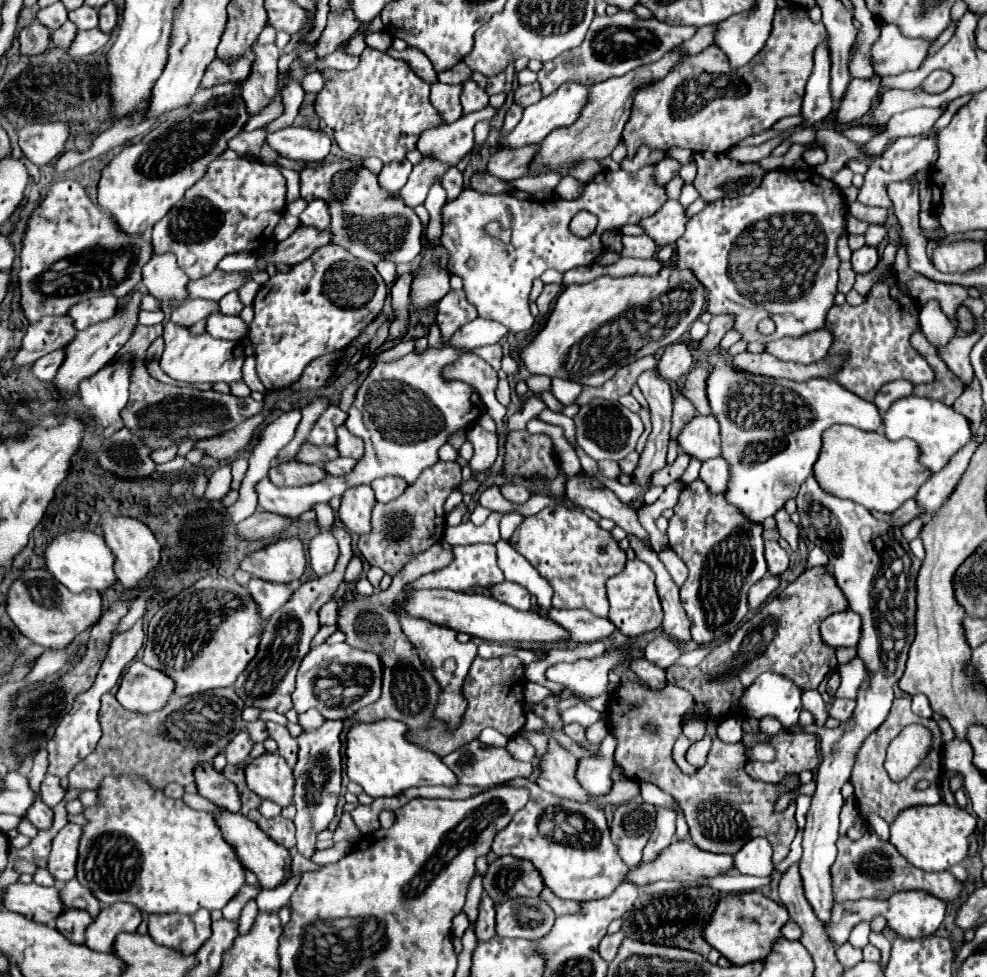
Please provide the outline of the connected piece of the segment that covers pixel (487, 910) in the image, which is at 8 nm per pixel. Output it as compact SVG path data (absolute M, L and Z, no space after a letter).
M486 895L482 897L478 907L476 935L478 935L478 941L490 941L494 937L494 903Z

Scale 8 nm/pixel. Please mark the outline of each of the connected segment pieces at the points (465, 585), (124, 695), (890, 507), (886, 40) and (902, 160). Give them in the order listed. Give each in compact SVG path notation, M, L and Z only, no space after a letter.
M464 545L464 547L452 547L452 563L440 571L428 573L416 581L412 581L404 589L404 599L418 589L450 589L450 591L478 591L478 589L490 589L492 585L498 585L504 581L504 575L496 563L496 547L494 545Z
M133 661L122 675L116 699L128 711L154 713L168 703L174 687L174 681L161 671Z
M832 425L824 433L824 445L814 465L814 477L836 497L864 505L868 511L892 513L916 495L920 485L932 477L932 471L920 465L920 447L912 439L888 441L882 433Z
M882 25L882 35L872 45L874 71L880 77L886 77L918 69L932 43L934 41L904 37L896 25Z
M930 129L924 135L914 135L914 137L900 137L894 143L890 143L882 155L874 157L872 163L868 165L868 171L864 175L864 185L860 187L860 195L858 201L864 205L872 205L872 207L892 207L892 201L886 195L886 187L892 181L904 181L908 179L912 173L918 173L920 169L930 169L936 163L938 157L938 149L936 149L936 137L938 131Z

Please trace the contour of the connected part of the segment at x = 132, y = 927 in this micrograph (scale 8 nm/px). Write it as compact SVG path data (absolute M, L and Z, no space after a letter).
M116 903L102 907L100 915L86 929L86 945L94 951L112 953L116 935L122 931L134 933L140 923L142 923L142 913L134 905Z

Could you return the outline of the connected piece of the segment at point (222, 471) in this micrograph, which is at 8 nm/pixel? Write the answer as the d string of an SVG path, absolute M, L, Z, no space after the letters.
M220 467L218 471L214 471L210 475L210 481L208 481L208 489L206 489L206 499L208 501L216 501L220 497L224 497L228 491L230 491L230 481L232 481L232 475L230 475L230 467Z

